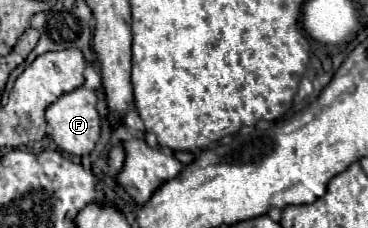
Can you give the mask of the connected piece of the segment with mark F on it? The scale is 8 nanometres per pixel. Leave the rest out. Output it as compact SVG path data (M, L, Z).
M80 86L68 94L62 94L48 110L46 110L46 120L52 126L52 140L68 154L90 154L100 138L102 130L102 118L98 112L98 96L94 90Z

